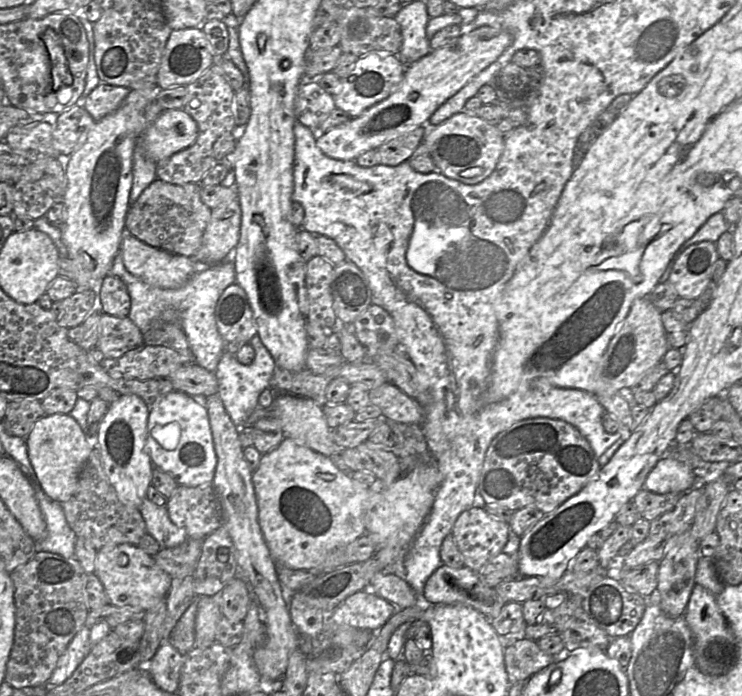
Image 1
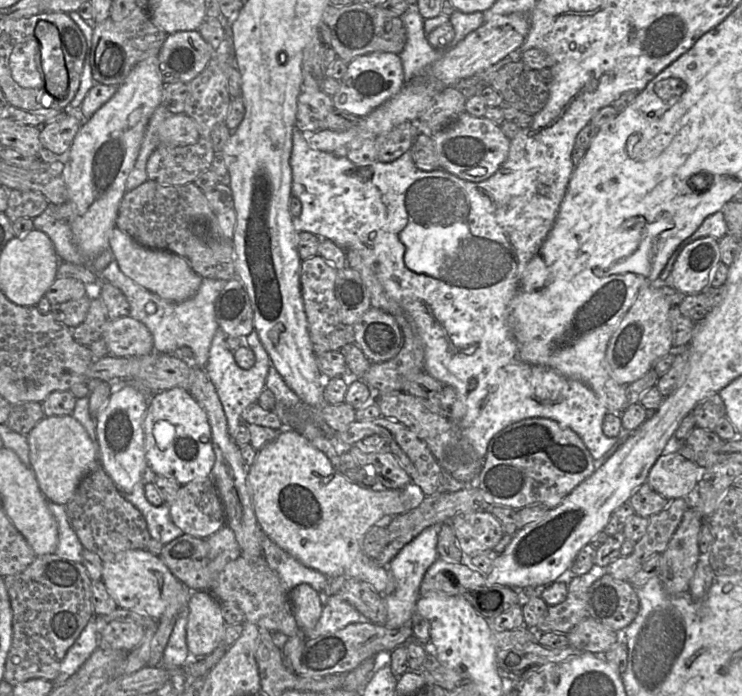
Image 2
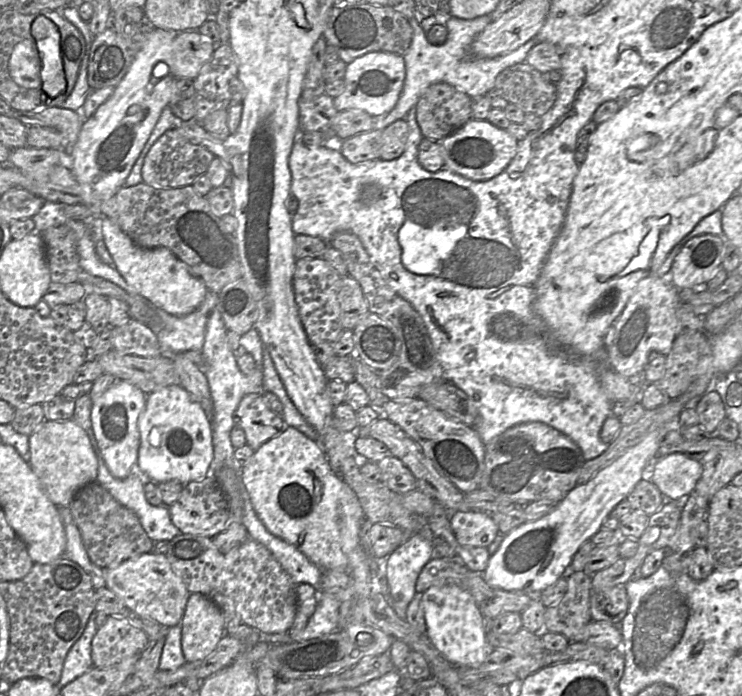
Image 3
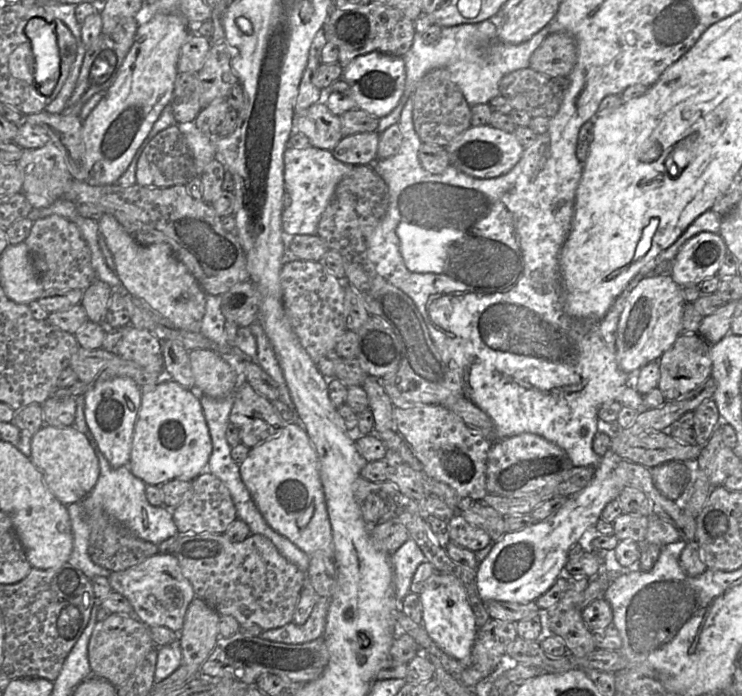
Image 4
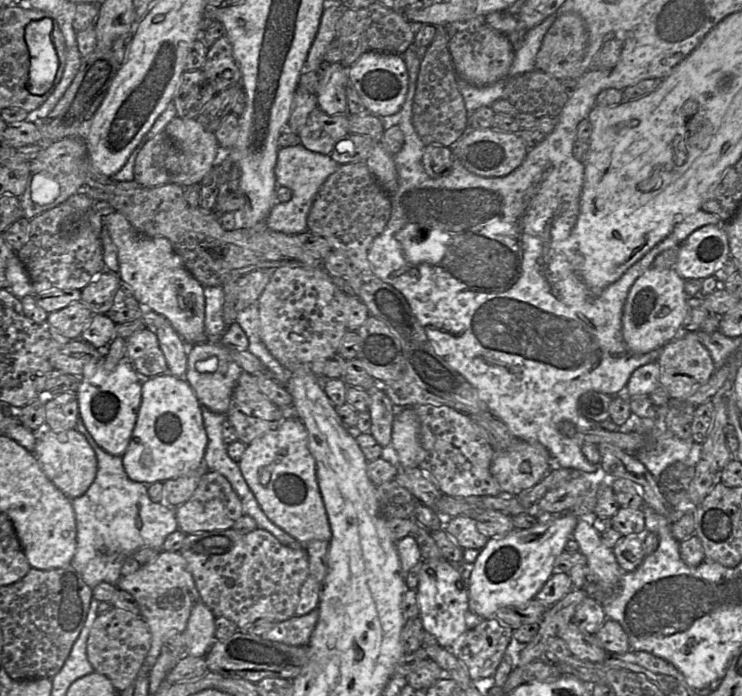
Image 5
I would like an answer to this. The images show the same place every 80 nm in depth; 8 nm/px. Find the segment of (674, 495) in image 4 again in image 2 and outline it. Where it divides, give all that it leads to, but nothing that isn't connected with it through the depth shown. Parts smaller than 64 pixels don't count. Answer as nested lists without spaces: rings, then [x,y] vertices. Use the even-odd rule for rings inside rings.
[[[678,452],[662,454],[650,469],[647,483],[668,500],[691,498],[697,488],[700,468]]]

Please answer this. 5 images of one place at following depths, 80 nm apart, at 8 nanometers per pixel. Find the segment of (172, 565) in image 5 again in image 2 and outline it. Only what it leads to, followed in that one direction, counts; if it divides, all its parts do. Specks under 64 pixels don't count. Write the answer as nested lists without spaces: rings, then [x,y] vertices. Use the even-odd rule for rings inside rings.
[[[146,549],[123,551],[113,561],[103,562],[102,581],[118,607],[146,613],[156,621],[162,616],[185,612],[188,598],[193,592],[171,573],[159,556]]]

